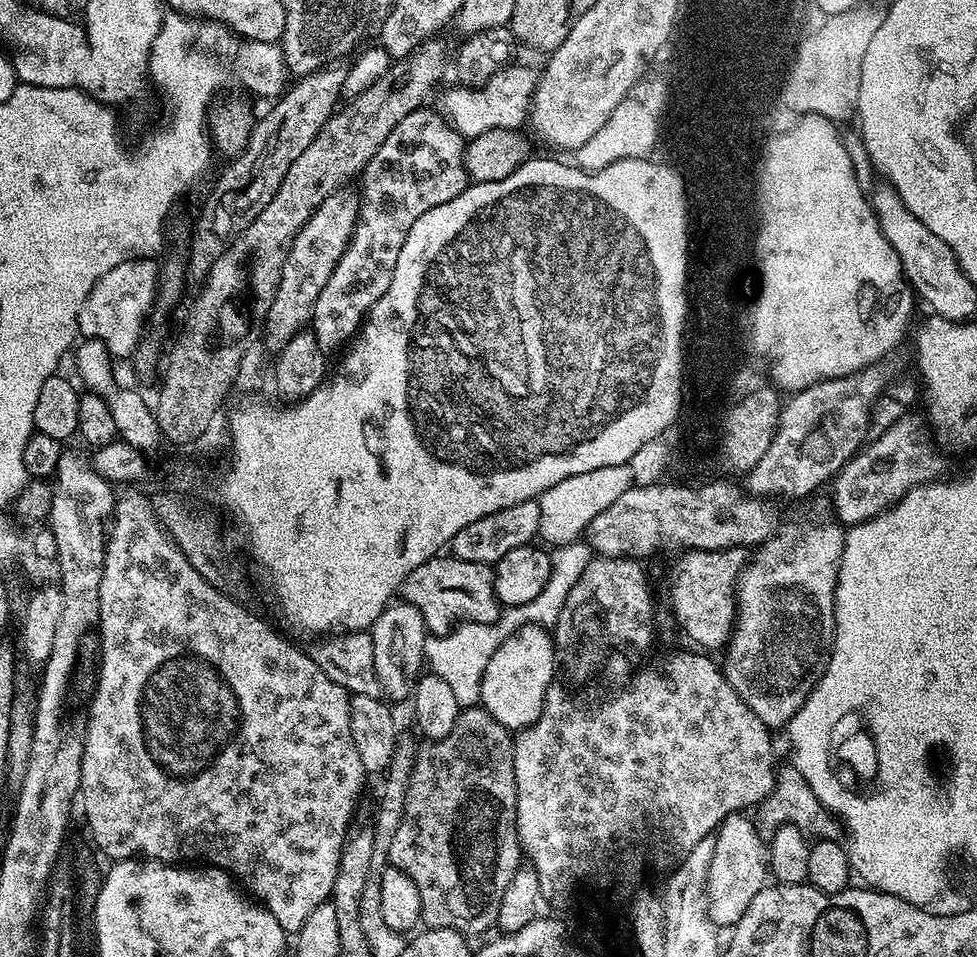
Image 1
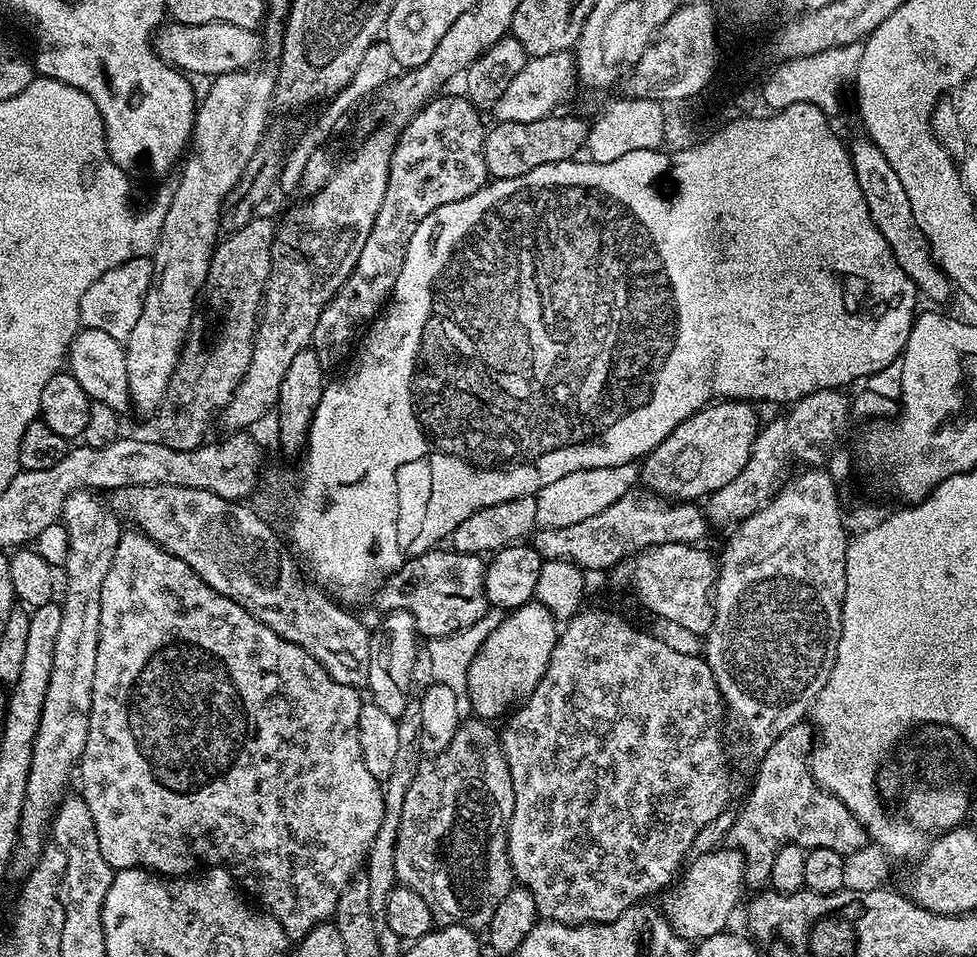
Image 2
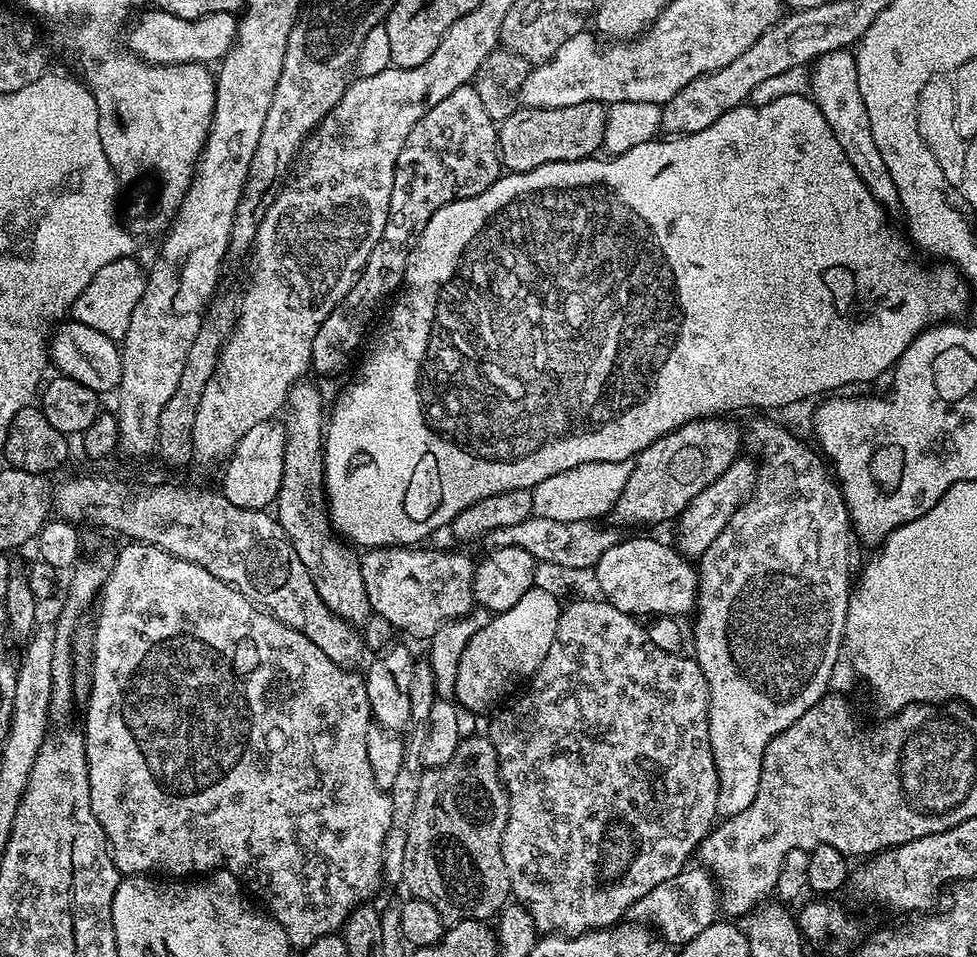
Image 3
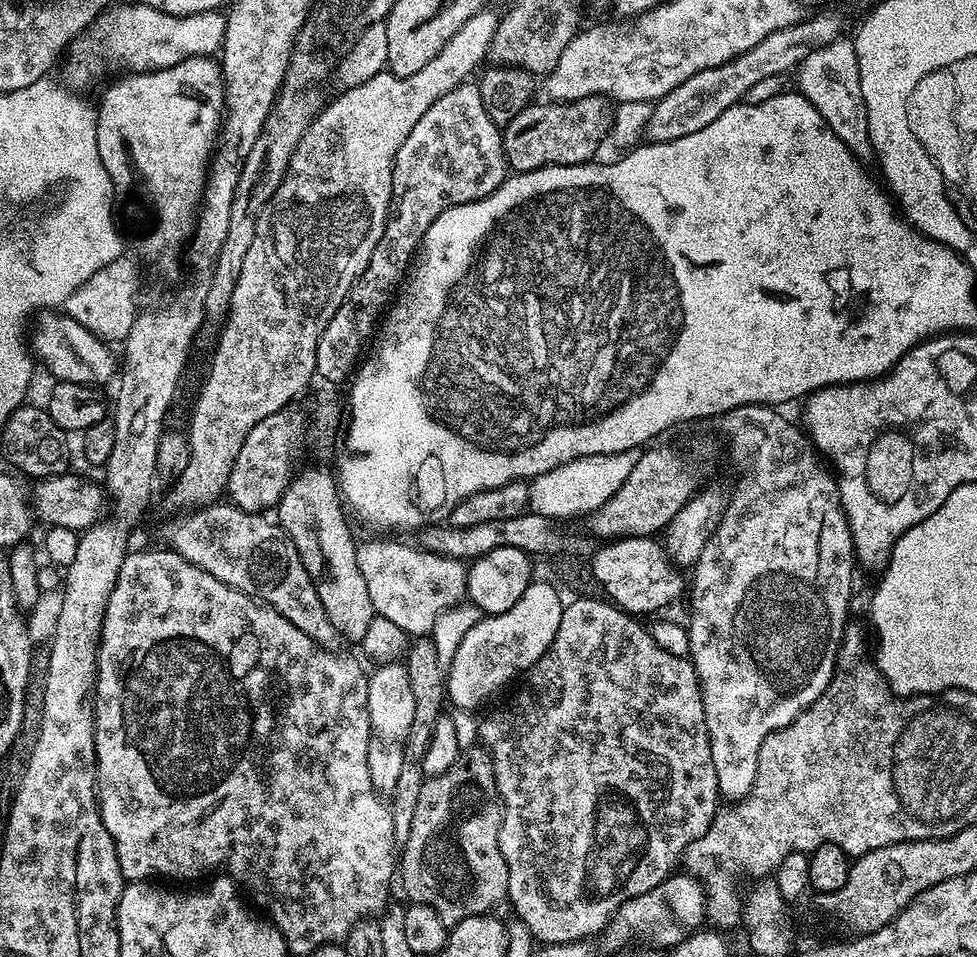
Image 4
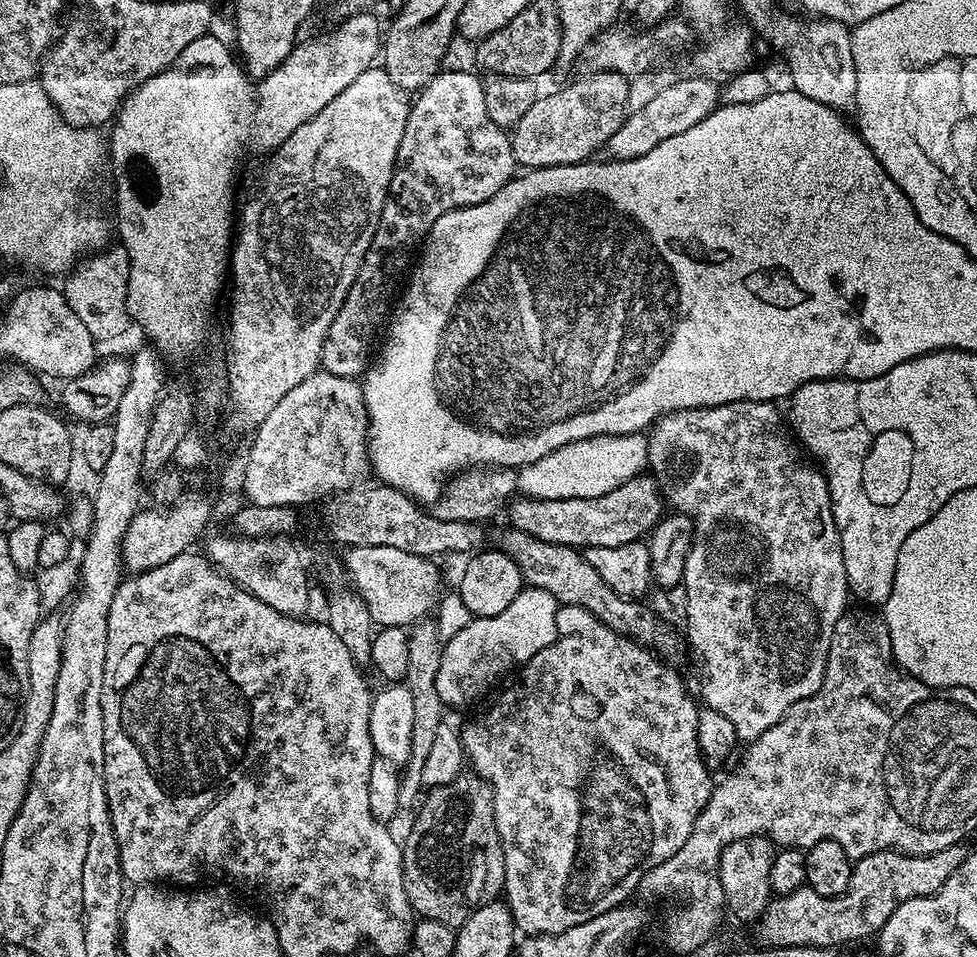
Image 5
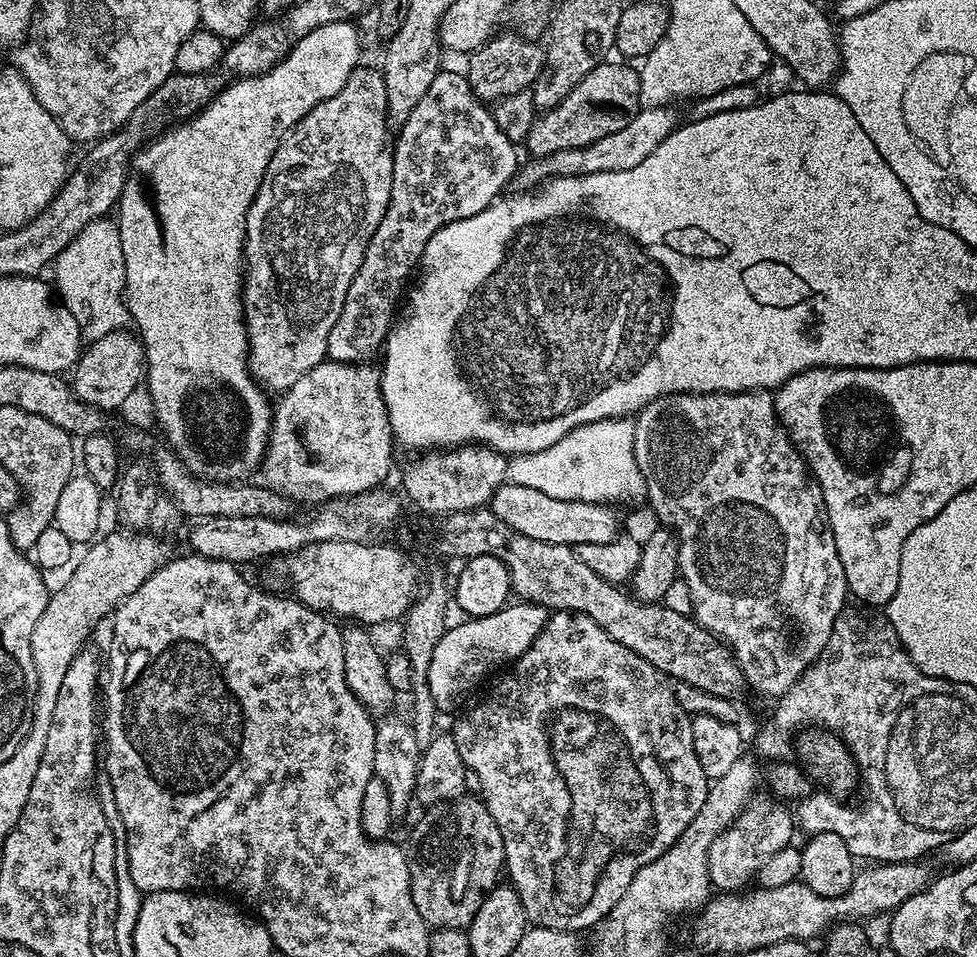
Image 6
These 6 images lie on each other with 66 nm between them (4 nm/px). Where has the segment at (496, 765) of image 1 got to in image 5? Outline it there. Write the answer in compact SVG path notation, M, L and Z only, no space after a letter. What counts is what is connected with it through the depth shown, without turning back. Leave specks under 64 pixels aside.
M465 770L454 782L433 788L427 795L419 805L420 813L408 832L408 841L402 844L406 898L417 917L459 929L474 910L493 903L504 890L504 851L494 822L492 787L475 771Z

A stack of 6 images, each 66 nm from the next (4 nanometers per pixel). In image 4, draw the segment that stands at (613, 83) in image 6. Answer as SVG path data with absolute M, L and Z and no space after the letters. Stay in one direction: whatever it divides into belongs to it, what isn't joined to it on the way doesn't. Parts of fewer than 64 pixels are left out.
M588 95L570 101L532 102L516 118L503 127L504 156L516 172L532 172L545 165L576 165L589 163L602 141L613 131L615 109L604 96Z

